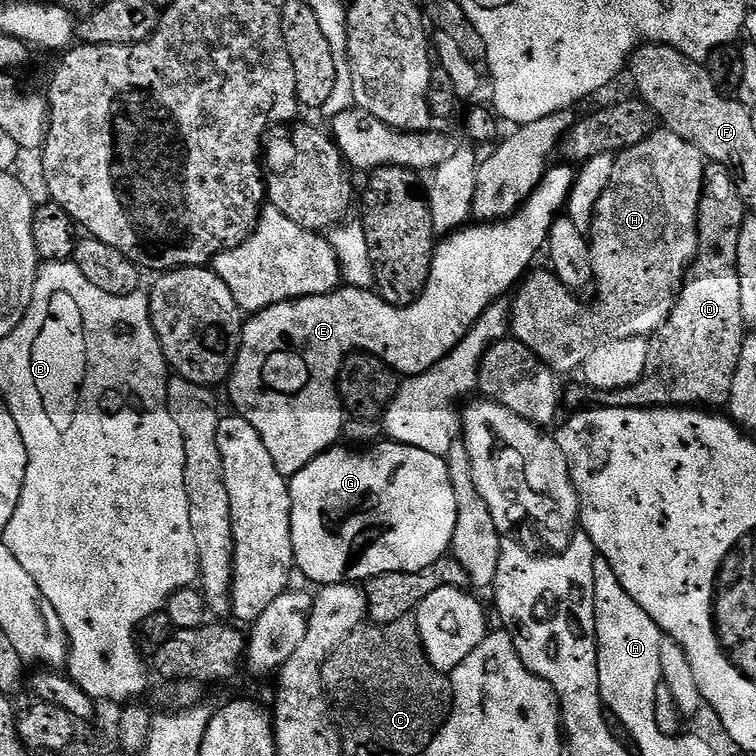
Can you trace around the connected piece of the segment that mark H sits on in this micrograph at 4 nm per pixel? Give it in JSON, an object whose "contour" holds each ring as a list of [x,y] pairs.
{"contour":[[[657,130],[637,145],[620,152],[614,162],[610,186],[606,186],[598,198],[590,233],[594,292],[600,295],[600,301],[593,308],[587,308],[576,301],[579,299],[555,272],[533,271],[515,289],[516,301],[513,299],[510,304],[511,335],[525,344],[540,359],[541,364],[557,374],[563,374],[575,368],[576,371],[583,369],[588,351],[602,340],[635,336],[647,338],[656,332],[676,305],[676,293],[684,284],[684,277],[688,275],[692,260],[696,257],[696,219],[700,195],[704,193],[705,167],[704,157],[693,144],[667,130]]]}

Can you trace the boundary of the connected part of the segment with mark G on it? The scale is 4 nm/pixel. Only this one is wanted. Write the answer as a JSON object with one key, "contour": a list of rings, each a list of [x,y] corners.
{"contour":[[[395,442],[380,443],[373,443],[363,450],[333,446],[318,458],[309,462],[297,476],[291,477],[292,555],[295,567],[302,570],[305,581],[312,583],[313,580],[316,586],[367,582],[373,576],[381,576],[387,572],[421,572],[426,570],[426,566],[430,566],[430,562],[438,562],[438,558],[449,555],[452,539],[454,538],[454,526],[458,526],[458,502],[454,502],[454,486],[450,482],[447,459],[438,454],[426,454],[426,450],[418,450],[414,446],[406,446]]]}

